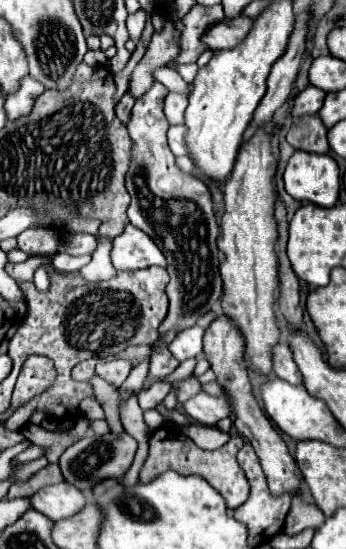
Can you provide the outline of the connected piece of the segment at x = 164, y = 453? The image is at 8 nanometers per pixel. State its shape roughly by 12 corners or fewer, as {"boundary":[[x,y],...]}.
{"boundary":[[158,428],[140,480],[164,470],[202,476],[228,508],[250,494],[232,436],[222,448],[200,450],[176,428]]}

